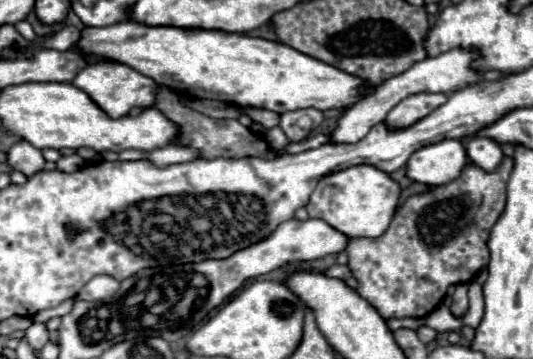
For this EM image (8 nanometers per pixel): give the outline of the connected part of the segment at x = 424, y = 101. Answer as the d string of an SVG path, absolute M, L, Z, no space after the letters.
M414 93L402 99L386 117L390 129L402 129L414 125L418 119L430 115L436 107L446 103L444 93Z

